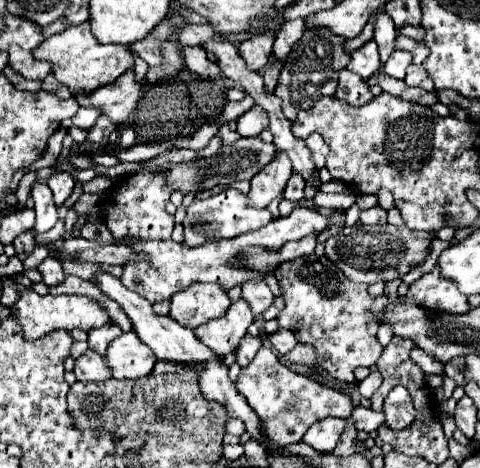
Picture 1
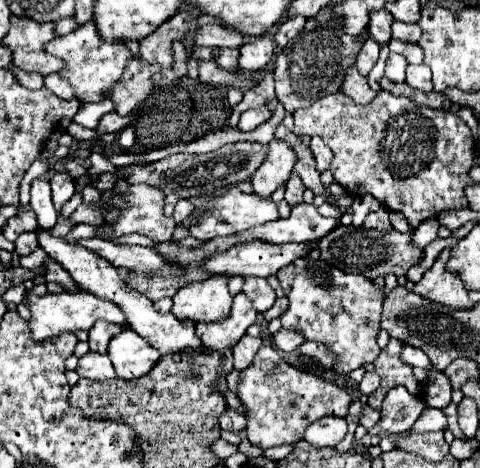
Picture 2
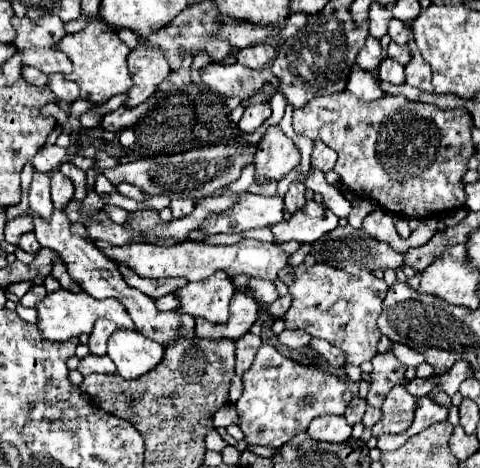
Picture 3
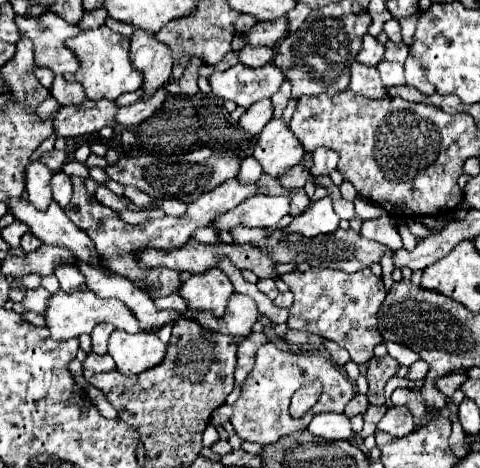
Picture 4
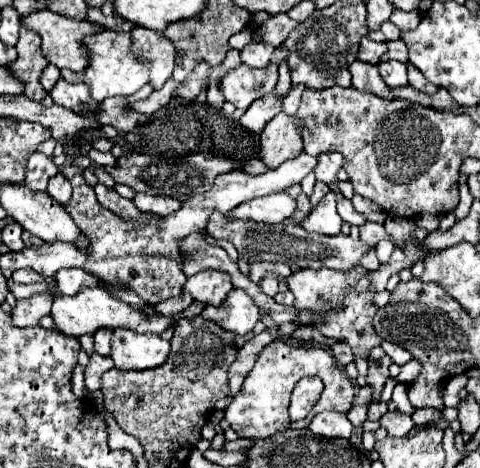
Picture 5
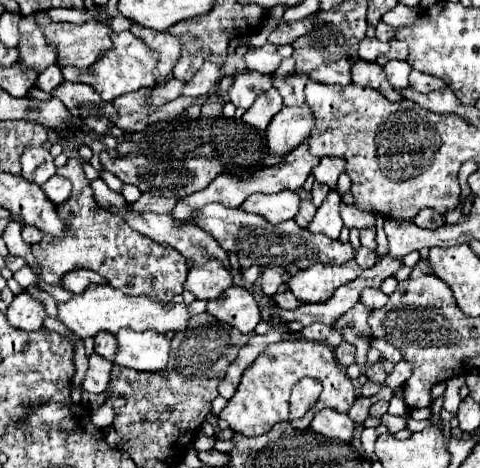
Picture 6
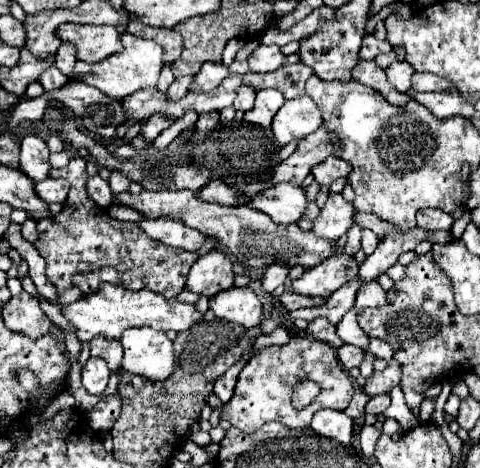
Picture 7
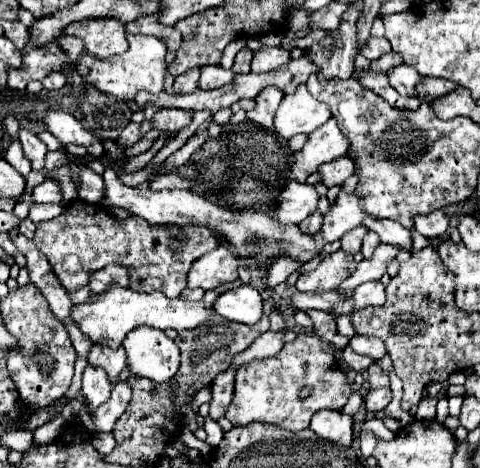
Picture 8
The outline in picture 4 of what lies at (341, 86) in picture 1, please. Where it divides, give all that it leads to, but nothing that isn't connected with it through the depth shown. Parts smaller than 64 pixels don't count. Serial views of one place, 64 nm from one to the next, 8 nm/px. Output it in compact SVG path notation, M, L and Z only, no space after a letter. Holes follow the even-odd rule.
M352 62L352 80L350 90L366 96L366 98L386 98L386 88L380 80L380 74L374 66L366 66L360 62Z

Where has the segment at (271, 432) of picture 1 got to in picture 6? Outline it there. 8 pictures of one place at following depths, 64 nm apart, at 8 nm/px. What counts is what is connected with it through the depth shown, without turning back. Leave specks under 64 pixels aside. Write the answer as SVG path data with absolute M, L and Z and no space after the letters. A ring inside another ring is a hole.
M284 340L284 342L268 346L244 370L236 394L230 398L230 402L220 412L218 418L226 420L234 432L240 432L244 436L264 434L264 432L268 432L272 428L272 424L290 420L288 418L290 416L290 410L288 410L290 390L304 376L320 380L322 386L324 386L324 390L322 390L320 398L316 400L316 404L302 418L298 418L298 420L292 422L294 428L298 428L298 430L308 428L310 422L312 422L312 416L318 410L324 410L324 408L332 408L336 412L348 412L348 408L352 406L352 402L356 398L356 388L354 388L352 380L346 376L346 370L336 362L334 350L330 346L326 346L326 344L322 344L322 342L312 342L312 340Z

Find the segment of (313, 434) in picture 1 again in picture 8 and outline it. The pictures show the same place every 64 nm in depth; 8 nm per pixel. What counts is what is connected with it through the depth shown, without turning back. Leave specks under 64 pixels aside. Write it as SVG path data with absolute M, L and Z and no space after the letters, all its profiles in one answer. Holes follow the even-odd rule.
M320 410L312 416L310 430L332 444L340 444L350 448L352 446L352 416L336 412L336 410Z

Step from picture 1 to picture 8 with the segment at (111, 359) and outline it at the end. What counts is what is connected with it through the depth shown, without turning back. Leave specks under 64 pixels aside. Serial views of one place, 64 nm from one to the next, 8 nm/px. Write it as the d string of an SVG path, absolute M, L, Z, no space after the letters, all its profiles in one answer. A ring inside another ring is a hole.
M134 328L124 340L128 370L152 382L168 382L180 368L180 350L162 330Z

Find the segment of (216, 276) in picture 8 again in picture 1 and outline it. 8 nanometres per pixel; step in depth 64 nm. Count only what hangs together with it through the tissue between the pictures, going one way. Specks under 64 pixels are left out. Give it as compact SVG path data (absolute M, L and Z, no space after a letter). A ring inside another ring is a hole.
M192 284L172 296L170 316L182 326L196 328L208 320L220 318L230 308L230 298L220 284Z

